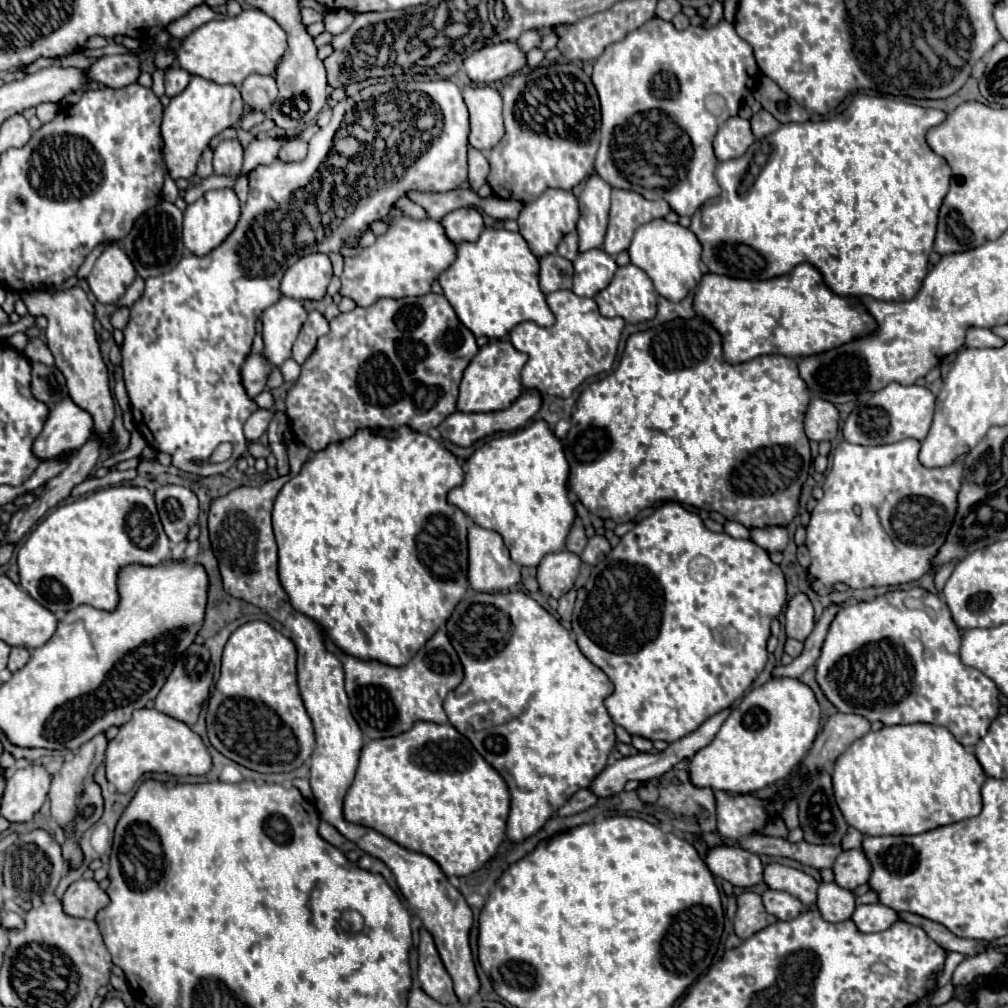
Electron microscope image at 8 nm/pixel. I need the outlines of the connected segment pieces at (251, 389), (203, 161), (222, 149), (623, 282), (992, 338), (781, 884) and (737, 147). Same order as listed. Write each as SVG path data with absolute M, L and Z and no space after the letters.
M250 355L242 369L240 369L240 377L242 377L242 385L248 397L256 397L258 393L264 391L266 387L266 377L270 375L270 365L266 363L266 359L262 355Z
M206 149L206 151L202 153L202 157L200 157L200 161L198 161L198 167L196 167L196 175L198 175L200 179L206 179L206 177L212 175L212 151L210 151L210 149Z
M222 139L214 149L214 173L216 175L238 175L242 169L244 147L238 139Z
M636 265L620 267L614 281L594 297L604 317L622 317L628 323L654 319L656 289L650 277Z
M970 327L966 331L966 347L994 347L994 345L1002 345L1002 339L994 335L990 329Z
M778 863L766 865L764 881L770 889L784 891L784 893L796 897L806 907L816 903L818 881L794 867L786 867L786 865L778 865Z
M730 117L714 139L714 153L720 161L728 161L746 153L746 149L754 143L754 135L750 129L750 121L742 117Z

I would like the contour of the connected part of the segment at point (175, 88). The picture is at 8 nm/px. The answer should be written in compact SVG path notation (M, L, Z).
M168 67L166 69L166 77L164 77L164 83L166 83L166 95L168 97L176 97L178 93L182 93L186 89L190 81L190 73L184 71L182 67Z

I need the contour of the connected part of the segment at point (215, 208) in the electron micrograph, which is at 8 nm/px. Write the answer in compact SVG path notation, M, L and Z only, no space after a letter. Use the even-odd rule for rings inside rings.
M216 189L204 193L184 211L184 245L194 255L206 255L216 249L236 227L240 219L240 201L234 189Z

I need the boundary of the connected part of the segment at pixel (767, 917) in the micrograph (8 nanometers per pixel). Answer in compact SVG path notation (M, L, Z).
M744 891L738 895L738 911L734 917L734 933L740 939L748 939L760 929L776 923L778 919L770 913L766 913L762 899L754 891Z

